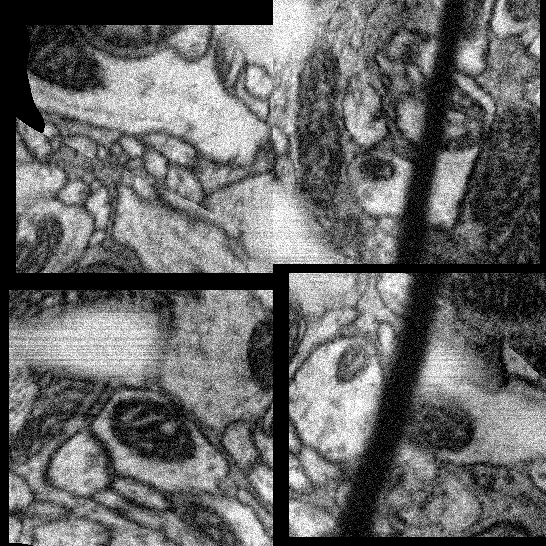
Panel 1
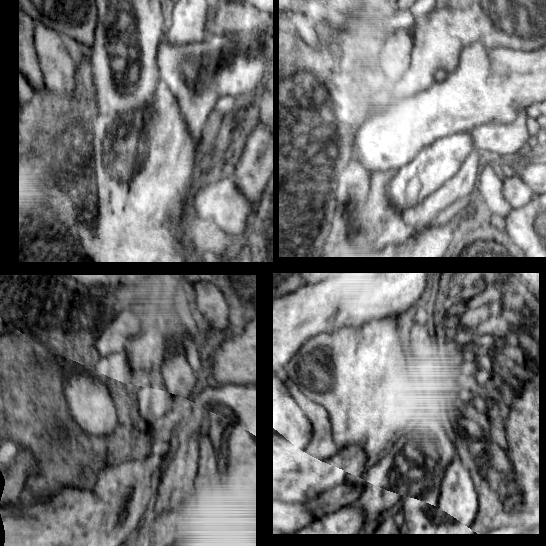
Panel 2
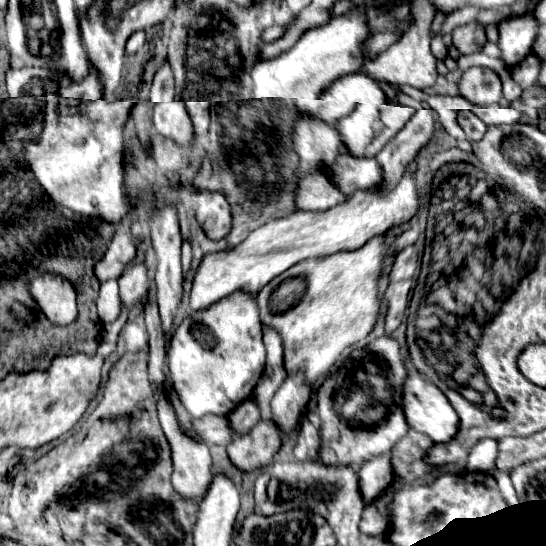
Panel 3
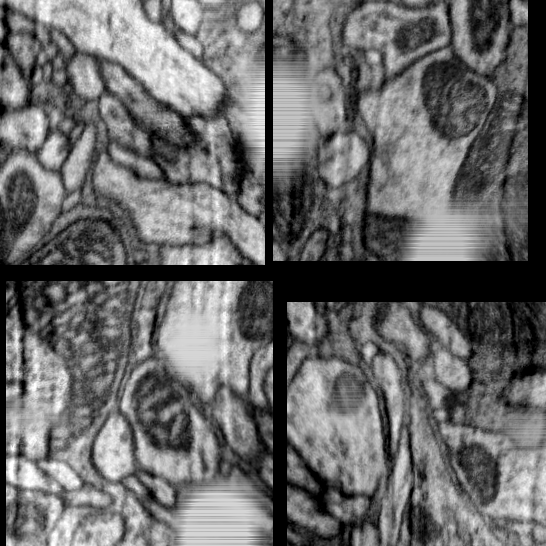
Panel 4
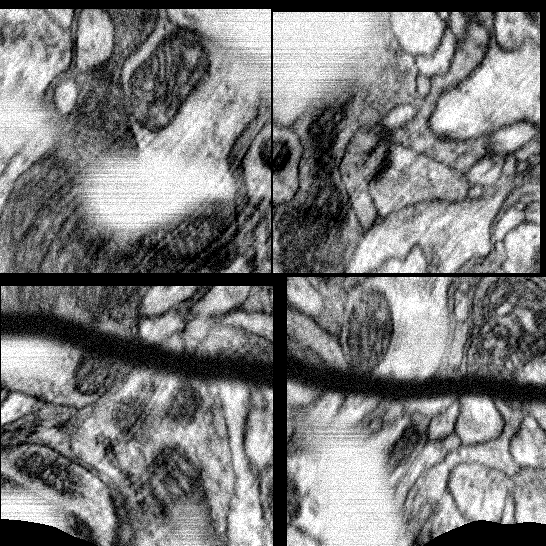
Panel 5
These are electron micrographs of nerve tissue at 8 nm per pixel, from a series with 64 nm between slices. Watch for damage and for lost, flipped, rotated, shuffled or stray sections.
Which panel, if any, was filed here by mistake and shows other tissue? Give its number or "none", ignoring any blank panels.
none

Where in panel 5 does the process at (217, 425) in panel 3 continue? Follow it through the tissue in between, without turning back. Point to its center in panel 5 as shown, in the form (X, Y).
(324, 412)

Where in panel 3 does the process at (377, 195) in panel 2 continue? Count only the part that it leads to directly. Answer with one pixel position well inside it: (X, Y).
(352, 173)

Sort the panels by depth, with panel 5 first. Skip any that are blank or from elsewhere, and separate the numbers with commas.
5, 1, 4, 2, 3

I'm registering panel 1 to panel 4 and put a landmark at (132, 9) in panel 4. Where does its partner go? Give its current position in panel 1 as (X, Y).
(208, 90)

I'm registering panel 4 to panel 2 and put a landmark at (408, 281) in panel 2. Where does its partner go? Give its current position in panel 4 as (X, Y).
(169, 221)

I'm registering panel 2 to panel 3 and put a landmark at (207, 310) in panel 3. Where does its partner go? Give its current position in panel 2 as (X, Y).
(221, 389)

